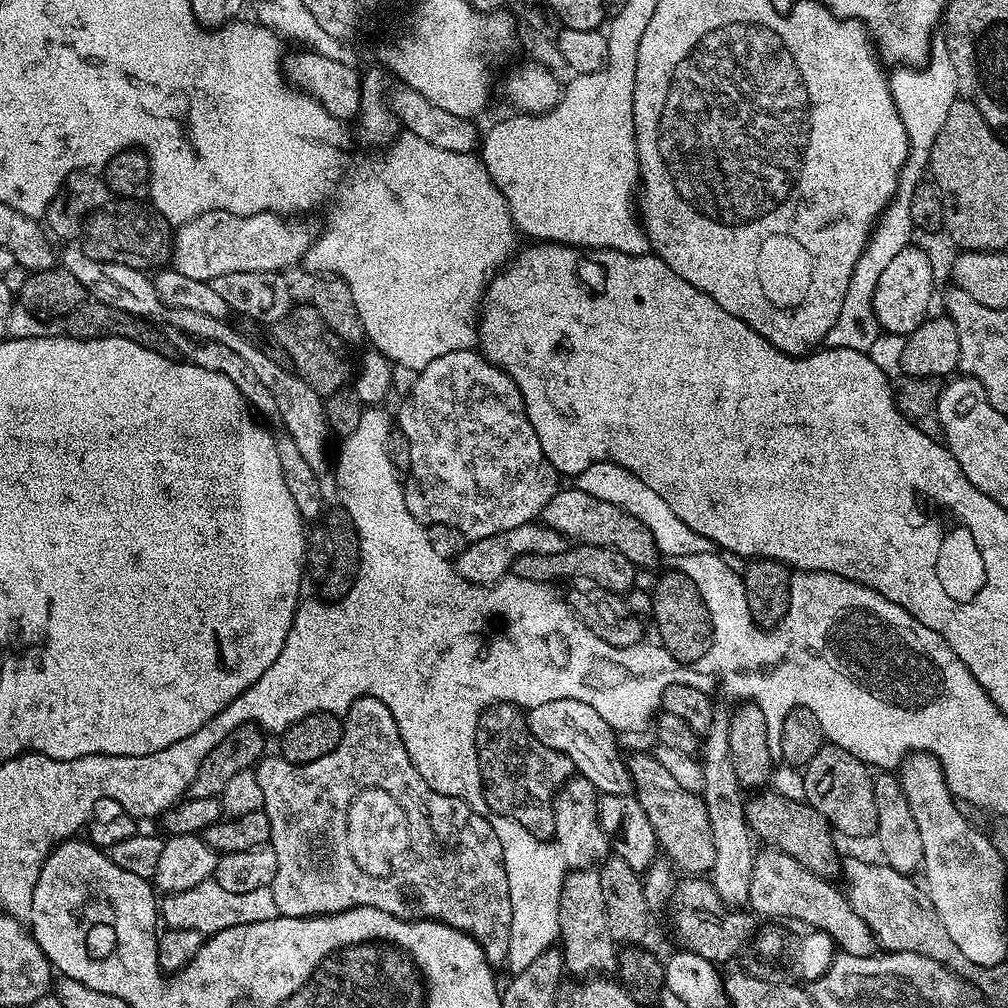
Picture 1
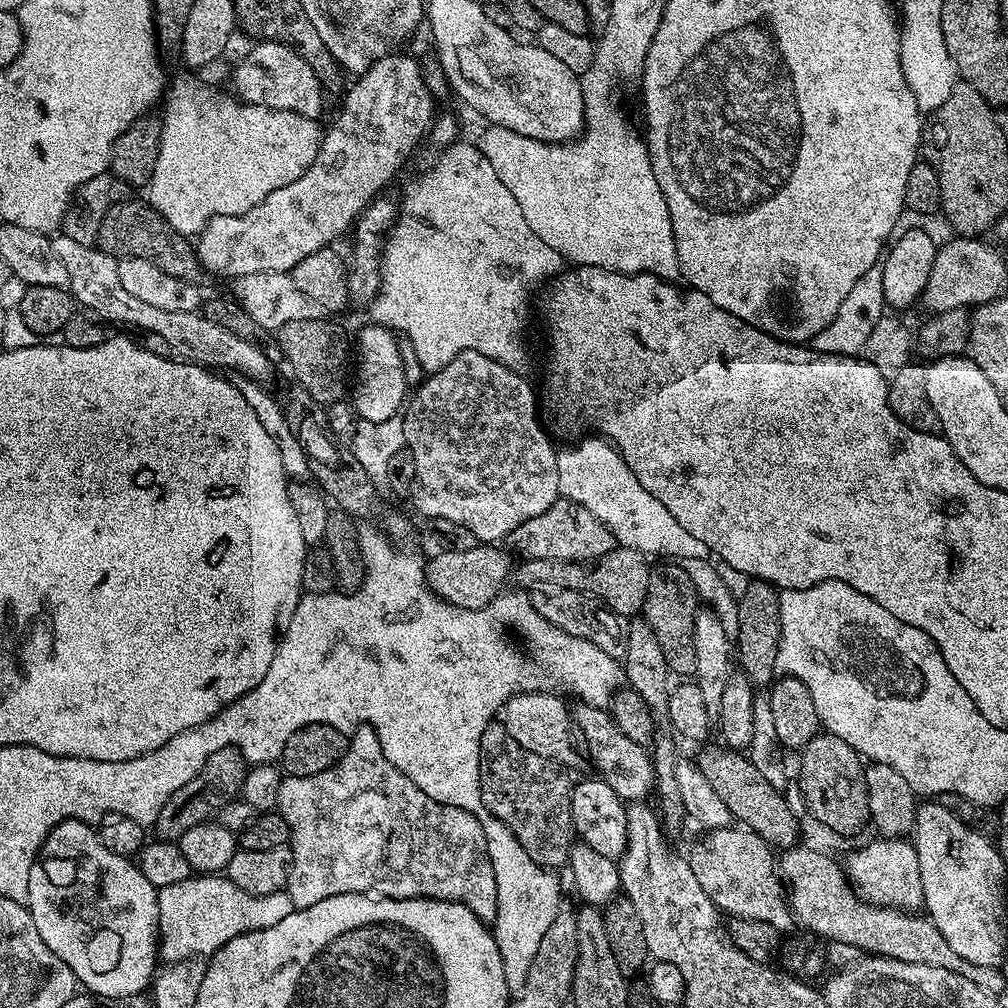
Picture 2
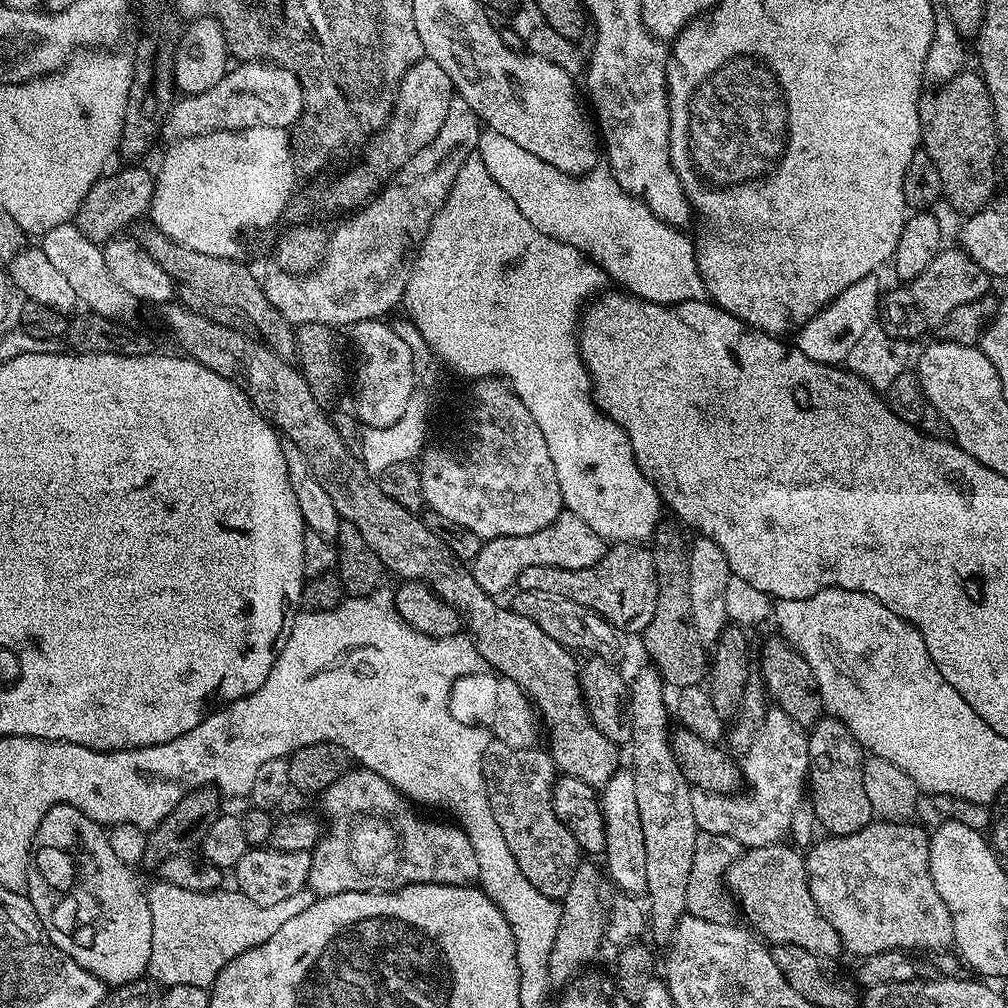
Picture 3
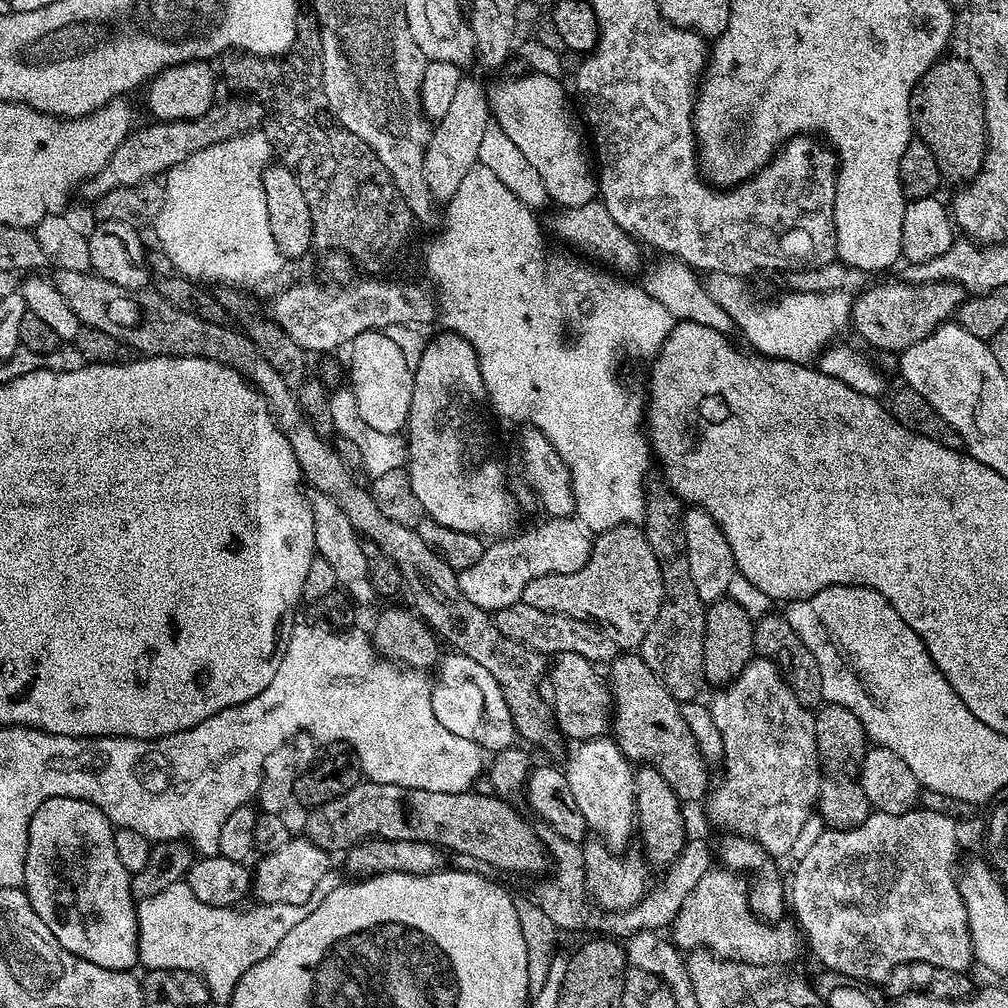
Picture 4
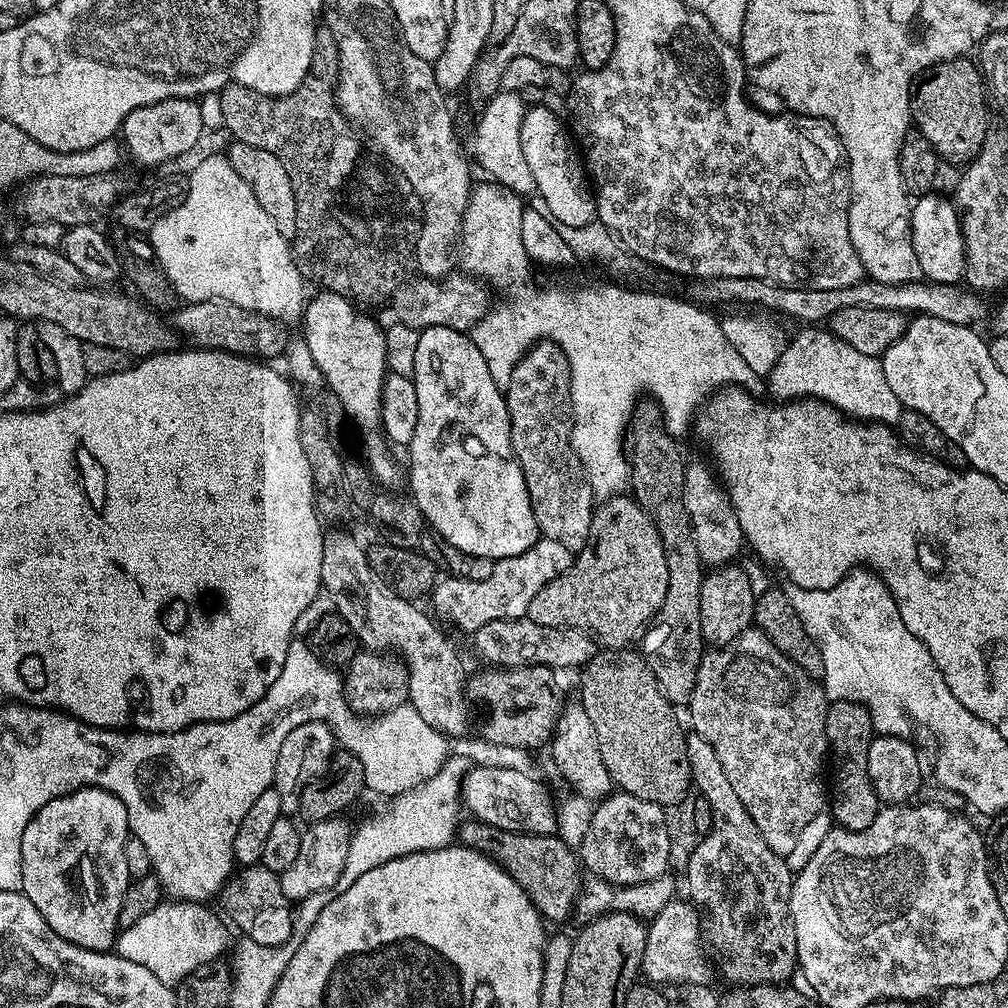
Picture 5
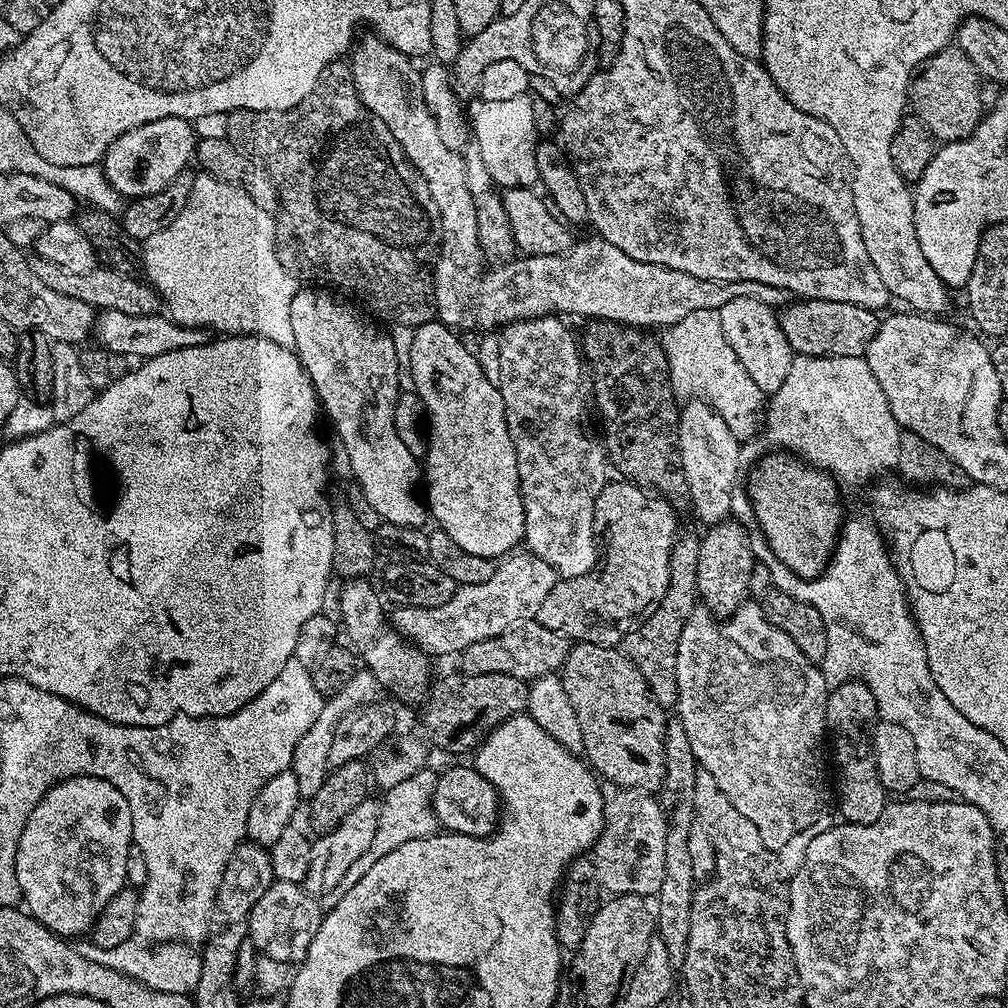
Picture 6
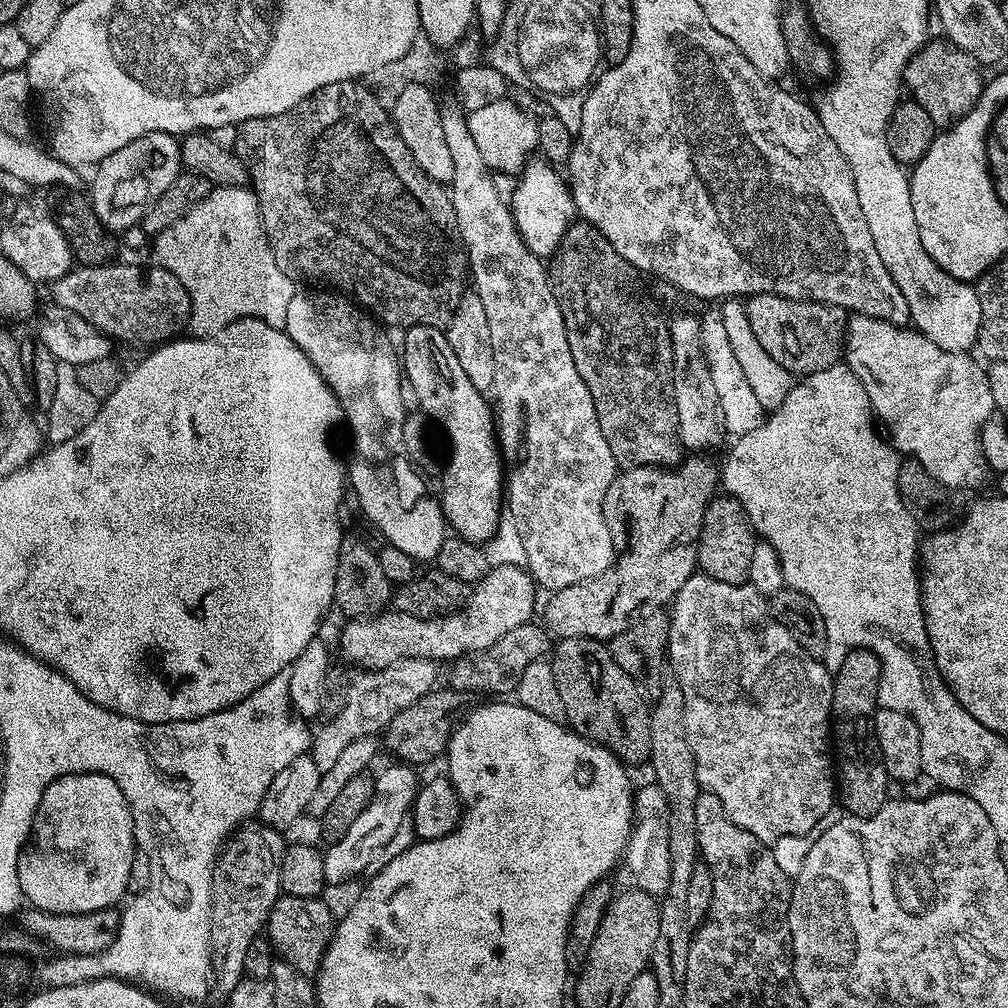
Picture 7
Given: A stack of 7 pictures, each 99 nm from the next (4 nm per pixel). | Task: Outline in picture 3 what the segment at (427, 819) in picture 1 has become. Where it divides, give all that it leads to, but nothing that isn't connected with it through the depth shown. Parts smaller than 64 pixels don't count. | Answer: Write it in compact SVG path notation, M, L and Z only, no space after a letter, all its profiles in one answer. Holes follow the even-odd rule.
M363 766L353 767L351 770L342 774L342 778L338 778L338 782L334 782L322 794L324 800L323 819L326 821L326 831L321 835L316 847L312 849L312 865L310 866L310 874L308 875L307 887L316 891L317 897L333 896L334 894L342 894L343 892L397 892L399 888L405 888L411 884L449 884L450 886L469 886L475 885L479 881L478 874L478 854L474 854L474 846L470 842L470 838L465 834L463 828L452 824L439 824L436 820L423 820L412 807L409 801L393 786L390 782L386 782L386 778L382 778L378 774L374 774L369 768Z

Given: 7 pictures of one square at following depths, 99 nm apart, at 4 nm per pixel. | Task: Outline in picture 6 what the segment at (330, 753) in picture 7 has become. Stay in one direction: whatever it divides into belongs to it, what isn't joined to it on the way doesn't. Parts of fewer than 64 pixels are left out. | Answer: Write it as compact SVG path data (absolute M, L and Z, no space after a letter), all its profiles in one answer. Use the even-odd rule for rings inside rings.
M357 670L354 678L350 678L350 682L346 682L346 686L342 686L340 692L325 699L318 718L314 718L314 726L310 726L310 730L306 730L306 734L302 734L302 738L298 738L298 746L294 746L292 754L290 770L294 774L294 778L298 778L298 790L301 797L310 798L314 794L318 794L318 786L322 786L322 782L328 777L330 771L328 767L330 746L333 744L336 735L338 735L338 729L341 727L344 717L353 708L358 708L361 704L371 701L375 697L372 695L376 691L381 691L381 688L382 685L377 682L374 673L367 670Z

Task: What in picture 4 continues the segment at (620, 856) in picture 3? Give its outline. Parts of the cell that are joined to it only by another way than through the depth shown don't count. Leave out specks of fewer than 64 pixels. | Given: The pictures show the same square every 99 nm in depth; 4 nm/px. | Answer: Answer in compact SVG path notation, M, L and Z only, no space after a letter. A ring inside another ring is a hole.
M612 738L581 740L573 748L576 749L568 760L568 768L563 769L570 794L574 794L574 802L578 802L578 810L582 810L589 829L608 848L624 850L620 848L627 846L637 823L633 765L620 753L620 747Z

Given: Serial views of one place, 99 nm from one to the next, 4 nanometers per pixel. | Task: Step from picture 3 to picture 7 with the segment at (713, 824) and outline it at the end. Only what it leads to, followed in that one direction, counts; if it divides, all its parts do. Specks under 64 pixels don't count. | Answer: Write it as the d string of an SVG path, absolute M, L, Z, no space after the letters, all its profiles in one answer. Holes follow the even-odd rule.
M693 574L686 578L686 582L678 590L676 599L670 604L672 624L667 625L666 656L668 652L669 658L672 659L671 675L678 682L678 686L682 686L682 702L686 702L686 738L694 754L701 789L714 793L720 799L726 814L734 823L750 830L750 834L754 834L764 844L772 846L784 836L807 836L815 833L821 827L820 819L831 810L832 800L834 804L837 799L838 780L834 775L834 752L830 747L833 673L799 644L786 625L774 618L768 602L769 597L754 590L750 583L731 584L715 580L712 576Z

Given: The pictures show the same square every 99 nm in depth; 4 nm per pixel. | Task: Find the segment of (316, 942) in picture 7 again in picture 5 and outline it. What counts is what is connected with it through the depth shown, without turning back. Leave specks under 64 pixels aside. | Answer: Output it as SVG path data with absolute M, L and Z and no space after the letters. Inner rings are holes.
M261 863L241 867L239 872L233 875L222 889L224 908L229 916L227 919L233 925L236 923L247 939L262 946L277 948L279 944L286 943L292 933L294 908L286 894L282 894L279 875L264 868Z

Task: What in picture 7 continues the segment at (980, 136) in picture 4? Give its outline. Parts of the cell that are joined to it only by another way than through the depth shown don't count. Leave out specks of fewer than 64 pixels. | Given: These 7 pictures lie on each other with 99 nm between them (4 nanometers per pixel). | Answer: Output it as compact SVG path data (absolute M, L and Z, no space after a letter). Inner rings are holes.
M947 38L929 39L924 47L919 48L910 58L904 71L903 87L910 91L911 99L917 100L930 114L937 126L957 124L962 117L970 114L970 110L978 102L980 92L986 80L980 77L981 61L975 60L966 50Z

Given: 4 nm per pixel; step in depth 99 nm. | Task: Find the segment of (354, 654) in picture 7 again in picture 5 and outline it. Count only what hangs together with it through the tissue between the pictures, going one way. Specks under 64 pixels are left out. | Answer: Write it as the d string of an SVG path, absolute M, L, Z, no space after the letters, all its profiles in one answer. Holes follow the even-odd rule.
M541 538L534 546L530 546L530 550L514 558L497 560L494 574L490 574L490 578L482 578L482 582L470 582L466 578L445 575L431 593L431 611L441 621L449 620L450 623L465 628L468 634L476 633L482 626L486 626L486 622L527 617L534 594L538 594L538 590L542 590L546 582L558 578L558 574L566 571L572 565L573 559L573 549L562 542Z

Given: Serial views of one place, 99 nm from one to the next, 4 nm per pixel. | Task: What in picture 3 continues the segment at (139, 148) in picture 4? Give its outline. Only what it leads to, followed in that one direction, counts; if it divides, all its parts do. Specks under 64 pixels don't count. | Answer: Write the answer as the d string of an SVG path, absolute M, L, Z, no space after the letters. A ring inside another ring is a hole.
M240 62L218 82L197 96L184 96L173 103L164 123L163 139L168 142L209 132L241 132L258 126L291 129L304 113L304 91L288 68L271 62Z

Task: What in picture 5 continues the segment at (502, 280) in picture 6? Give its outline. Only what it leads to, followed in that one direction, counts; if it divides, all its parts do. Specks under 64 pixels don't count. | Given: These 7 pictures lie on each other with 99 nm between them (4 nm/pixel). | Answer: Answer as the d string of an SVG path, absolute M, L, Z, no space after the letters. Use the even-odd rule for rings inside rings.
M453 274L442 280L413 279L394 297L395 319L399 323L408 324L419 330L430 326L450 326L459 332L471 333L490 310L490 303L488 304L489 285L483 279L473 278L468 274L460 275ZM718 276L704 278L692 288L690 293L693 301L704 306L713 306L722 301L742 300L752 304L762 304L774 308L786 316L794 316L808 326L816 326L827 321L838 310L847 308L886 308L905 314L927 314L949 320L955 324L975 325L975 320L984 316L983 295L972 290L956 291L951 284L933 282L913 282L910 284L887 284L871 278L865 278L860 283L842 290L814 290L813 288L798 288L777 284L771 280L755 280L754 278L738 278L737 276Z

